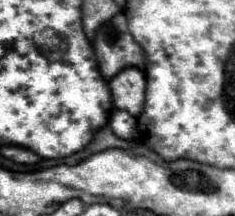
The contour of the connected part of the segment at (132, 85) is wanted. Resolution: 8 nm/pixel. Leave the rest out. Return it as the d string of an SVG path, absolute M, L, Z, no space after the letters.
M129 67L109 81L113 103L117 109L127 111L133 117L139 117L145 103L145 73L141 69Z

